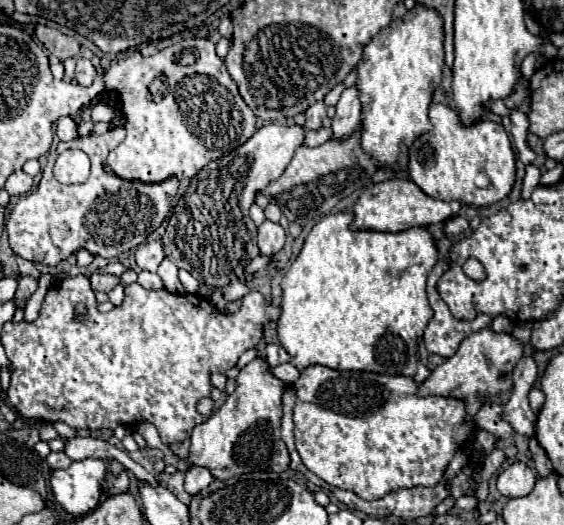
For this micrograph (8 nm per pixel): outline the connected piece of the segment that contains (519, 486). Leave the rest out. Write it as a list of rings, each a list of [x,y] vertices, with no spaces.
[[[514,462],[498,476],[496,488],[506,498],[522,498],[532,492],[534,482],[536,482],[534,470],[524,462]]]

